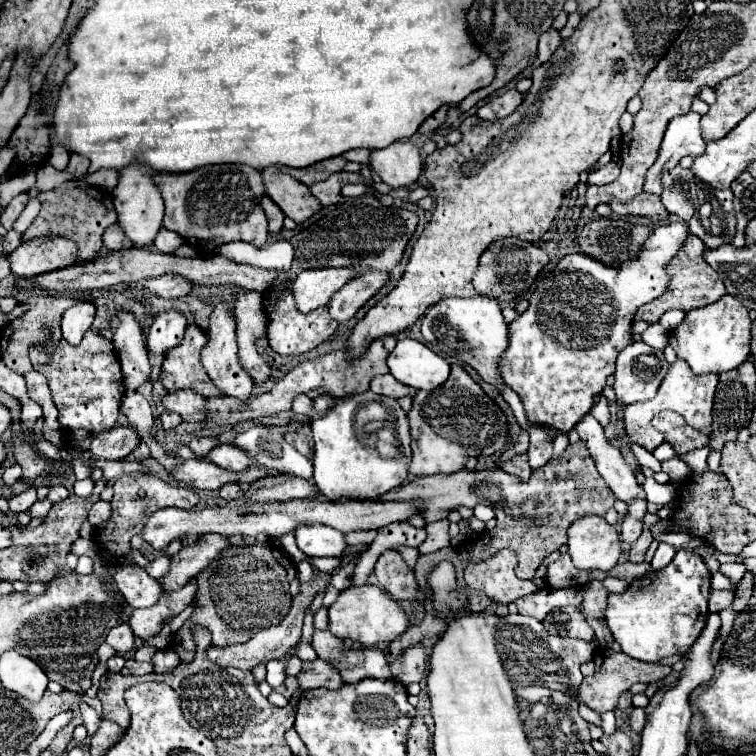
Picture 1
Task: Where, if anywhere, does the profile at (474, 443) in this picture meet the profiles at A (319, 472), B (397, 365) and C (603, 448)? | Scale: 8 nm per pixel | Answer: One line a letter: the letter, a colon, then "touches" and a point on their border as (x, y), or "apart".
A: touches (410, 443)
B: touches (437, 385)
C: apart

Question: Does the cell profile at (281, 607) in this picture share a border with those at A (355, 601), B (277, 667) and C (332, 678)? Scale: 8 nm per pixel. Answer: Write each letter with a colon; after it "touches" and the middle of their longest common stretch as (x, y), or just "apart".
A: apart
B: apart
C: apart

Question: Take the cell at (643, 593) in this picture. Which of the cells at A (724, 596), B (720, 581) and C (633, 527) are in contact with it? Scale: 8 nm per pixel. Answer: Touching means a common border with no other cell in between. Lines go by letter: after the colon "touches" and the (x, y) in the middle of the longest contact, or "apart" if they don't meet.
A: touches (707, 601)
B: touches (710, 580)
C: apart

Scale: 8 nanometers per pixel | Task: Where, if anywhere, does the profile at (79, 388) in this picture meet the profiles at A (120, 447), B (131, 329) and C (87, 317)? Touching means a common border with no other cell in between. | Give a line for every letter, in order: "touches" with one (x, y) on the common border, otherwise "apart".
A: touches (104, 430)
B: touches (120, 364)
C: touches (80, 340)

